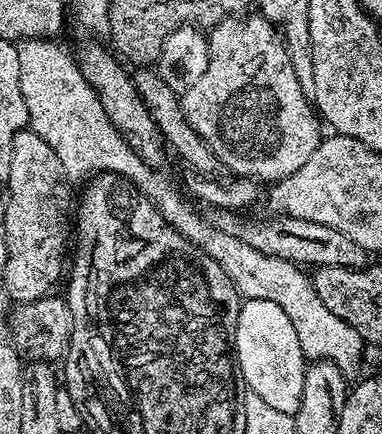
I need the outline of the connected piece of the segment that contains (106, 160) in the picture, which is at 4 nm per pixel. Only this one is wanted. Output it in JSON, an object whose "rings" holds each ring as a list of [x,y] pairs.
{"rings":[[[39,37],[19,42],[16,45],[16,50],[18,51],[18,79],[22,83],[22,99],[26,99],[28,125],[50,145],[50,151],[54,151],[54,155],[58,155],[58,163],[62,163],[64,176],[68,178],[69,182],[84,183],[93,175],[101,173],[117,173],[118,176],[125,177],[155,205],[156,210],[167,219],[169,225],[173,225],[191,245],[196,246],[210,259],[217,261],[228,272],[232,282],[236,284],[236,291],[241,298],[270,299],[270,303],[278,303],[278,307],[282,307],[282,311],[286,311],[286,315],[290,315],[290,323],[294,323],[294,331],[298,334],[298,344],[302,346],[304,356],[309,362],[333,361],[344,374],[352,375],[364,357],[366,342],[358,335],[358,331],[354,331],[354,327],[350,327],[350,323],[338,319],[338,315],[334,315],[334,311],[330,311],[330,307],[326,307],[326,303],[322,303],[318,291],[312,285],[312,277],[309,274],[304,274],[307,272],[301,266],[277,257],[262,255],[257,249],[247,245],[245,241],[239,241],[238,238],[231,237],[229,233],[221,233],[211,220],[203,221],[192,210],[193,202],[187,196],[185,196],[186,198],[182,197],[170,182],[158,174],[160,172],[144,162],[128,146],[126,139],[122,139],[122,135],[116,130],[114,123],[110,123],[110,119],[106,119],[106,111],[102,111],[102,103],[98,103],[98,95],[92,90],[90,83],[86,83],[77,58],[73,54],[71,57],[59,45],[60,43],[56,39]]]}

